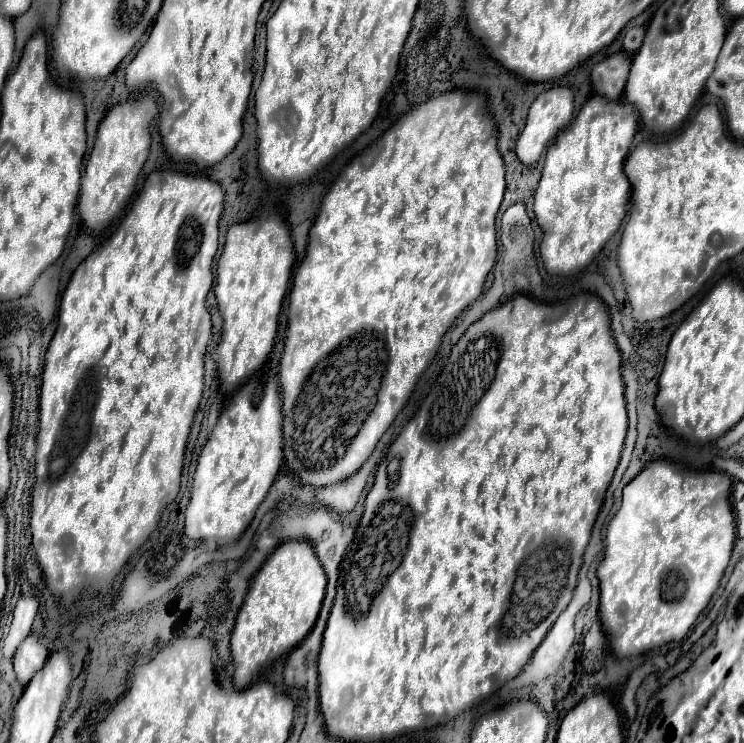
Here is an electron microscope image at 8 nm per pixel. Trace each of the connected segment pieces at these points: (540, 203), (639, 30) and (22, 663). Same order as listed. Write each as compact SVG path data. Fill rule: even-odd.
M593 95L581 107L571 125L557 135L555 143L547 149L541 181L535 191L535 217L543 229L543 241L539 249L549 275L585 269L603 249L603 245L619 231L631 201L631 183L623 171L623 163L637 131L637 119L637 109L631 103L607 101L605 97Z
M631 27L627 33L625 33L625 39L623 39L623 49L627 53L635 53L641 43L643 43L643 37L645 37L645 27Z
M29 633L29 637L17 647L13 655L13 667L19 683L27 685L31 677L43 667L47 657L49 657L49 651L41 643L41 639L35 633Z

